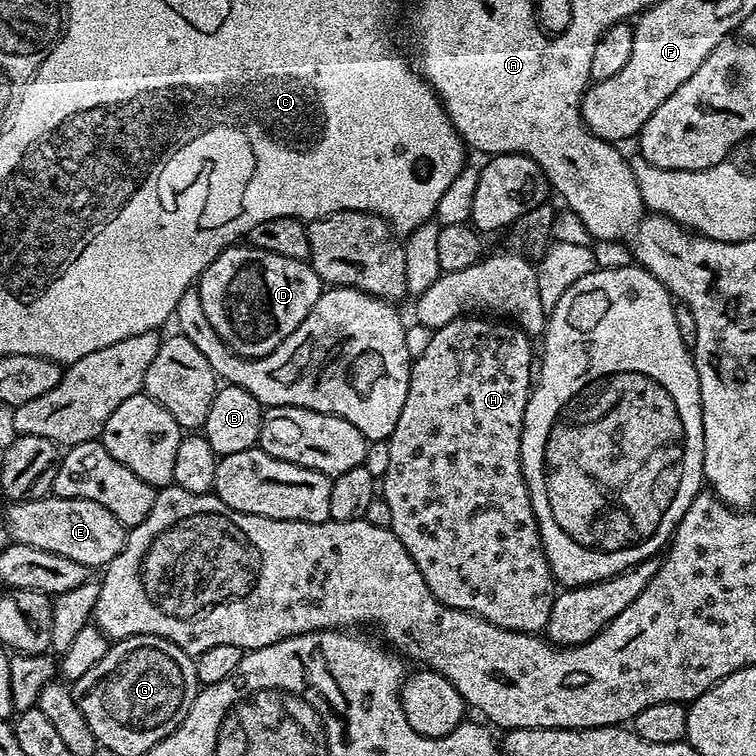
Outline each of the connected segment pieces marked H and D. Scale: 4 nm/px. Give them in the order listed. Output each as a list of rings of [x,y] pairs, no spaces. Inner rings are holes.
[[[469,314],[435,329],[429,335],[432,337],[429,338],[428,345],[413,359],[410,390],[406,390],[406,403],[402,406],[402,415],[398,417],[398,426],[394,426],[391,436],[386,441],[388,465],[384,468],[384,476],[382,472],[382,504],[384,500],[385,506],[388,507],[393,534],[398,538],[398,542],[402,542],[402,546],[406,546],[406,554],[414,558],[418,574],[426,578],[426,586],[430,586],[430,594],[434,594],[438,602],[486,618],[486,622],[499,628],[540,634],[547,629],[550,622],[550,610],[554,606],[558,585],[546,562],[538,522],[534,518],[534,506],[530,502],[530,490],[522,474],[522,422],[526,414],[528,394],[532,391],[534,383],[533,341],[528,333],[516,327],[515,323],[480,319],[484,318]]]
[[[233,246],[226,249],[210,266],[198,281],[198,291],[202,298],[202,310],[206,310],[206,318],[210,318],[210,326],[218,330],[218,334],[240,356],[255,358],[270,354],[298,326],[302,326],[302,318],[310,314],[314,302],[318,302],[322,291],[320,276],[313,270],[311,263],[294,258],[282,258],[282,254],[270,254],[270,250],[258,250],[251,246]]]

